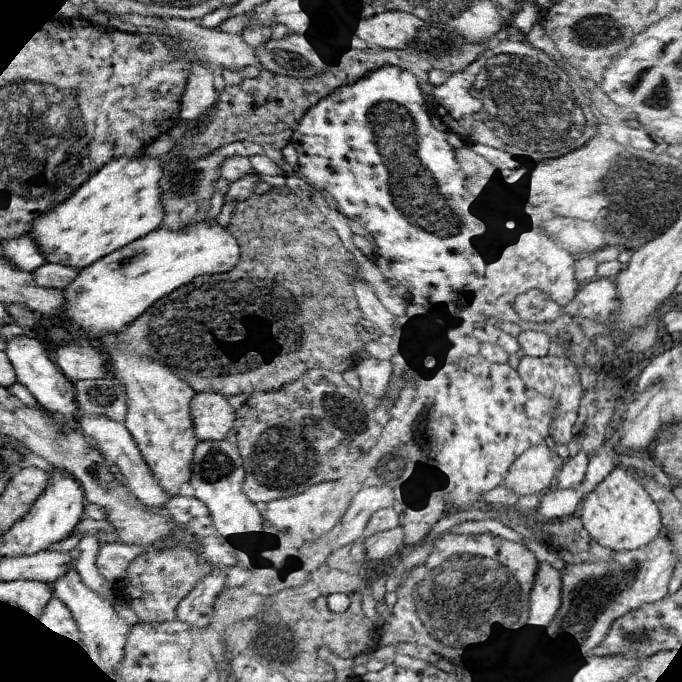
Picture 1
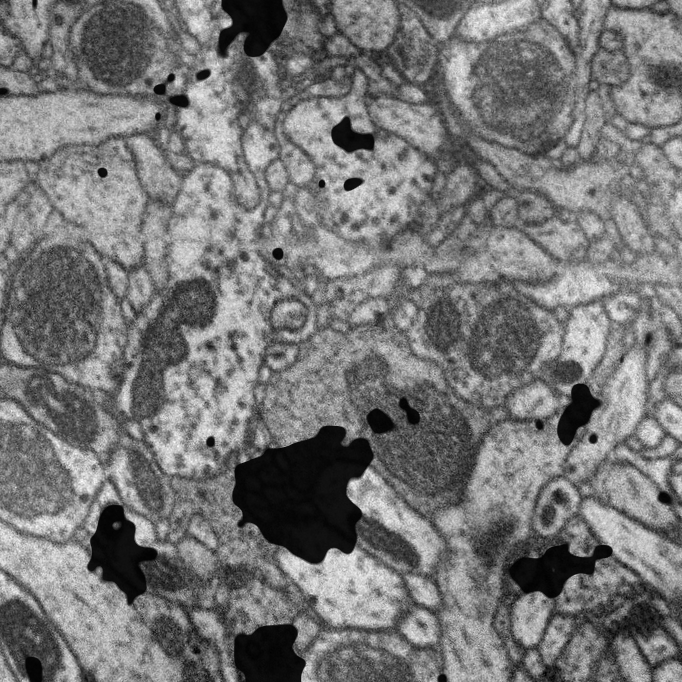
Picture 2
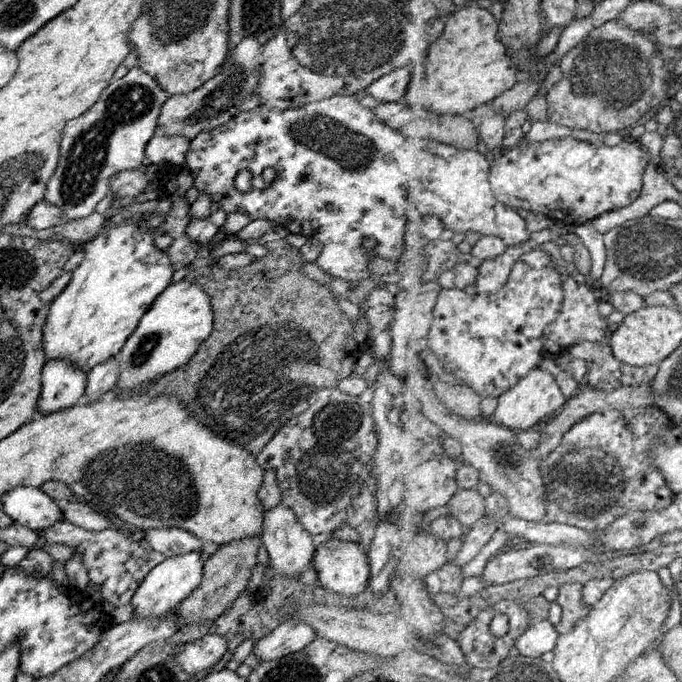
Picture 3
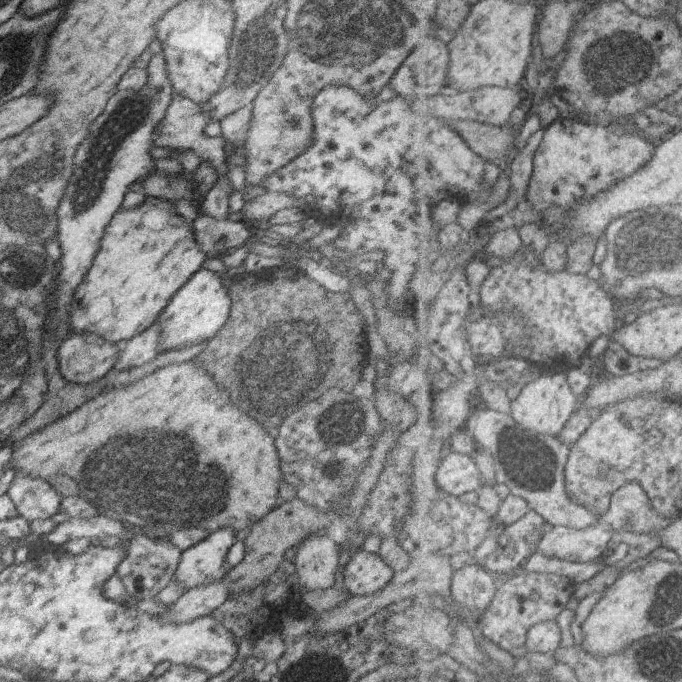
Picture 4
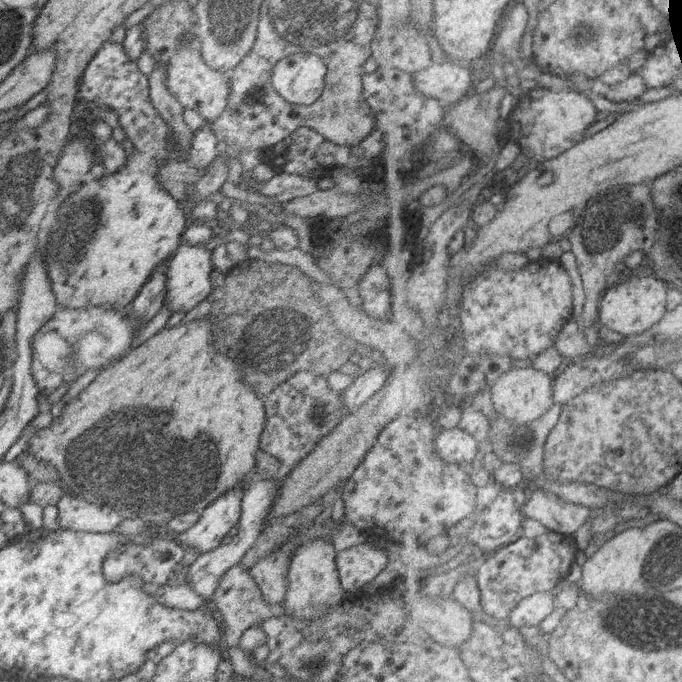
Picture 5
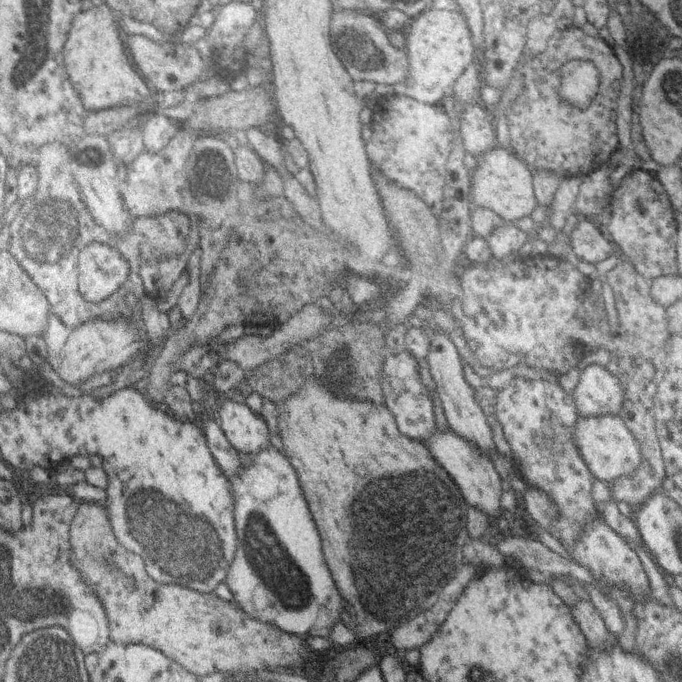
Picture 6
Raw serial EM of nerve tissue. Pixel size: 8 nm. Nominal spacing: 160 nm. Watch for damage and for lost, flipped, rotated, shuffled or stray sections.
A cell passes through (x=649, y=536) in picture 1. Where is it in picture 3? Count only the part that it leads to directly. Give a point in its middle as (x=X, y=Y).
(x=650, y=336)

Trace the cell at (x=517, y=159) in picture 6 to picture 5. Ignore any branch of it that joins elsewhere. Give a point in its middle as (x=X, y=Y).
(x=522, y=397)

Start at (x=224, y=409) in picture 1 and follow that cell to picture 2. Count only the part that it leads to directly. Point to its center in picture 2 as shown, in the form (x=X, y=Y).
(x=536, y=401)

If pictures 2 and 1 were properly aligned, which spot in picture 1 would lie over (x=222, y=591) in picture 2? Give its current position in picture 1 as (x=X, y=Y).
(x=203, y=71)

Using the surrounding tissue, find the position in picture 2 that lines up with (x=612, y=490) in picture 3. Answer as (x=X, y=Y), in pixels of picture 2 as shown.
(x=529, y=62)

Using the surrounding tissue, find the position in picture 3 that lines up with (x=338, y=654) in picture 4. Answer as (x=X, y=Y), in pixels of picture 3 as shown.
(x=321, y=659)

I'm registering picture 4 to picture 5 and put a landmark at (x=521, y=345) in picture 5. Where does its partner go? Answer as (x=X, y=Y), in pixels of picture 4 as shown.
(x=543, y=373)

